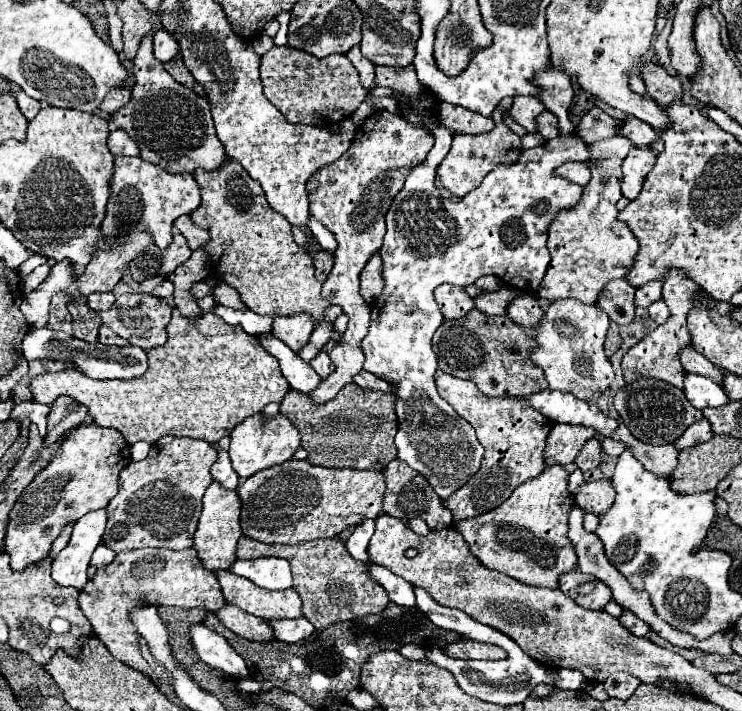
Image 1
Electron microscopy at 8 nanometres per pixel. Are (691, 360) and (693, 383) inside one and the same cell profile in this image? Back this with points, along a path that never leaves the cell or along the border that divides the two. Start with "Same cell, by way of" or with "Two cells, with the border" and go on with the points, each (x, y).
Two cells, with the border (687, 373), (700, 374), (700, 376), (709, 378), (712, 382), (714, 382), (714, 384), (718, 384), (718, 386), (723, 387)

